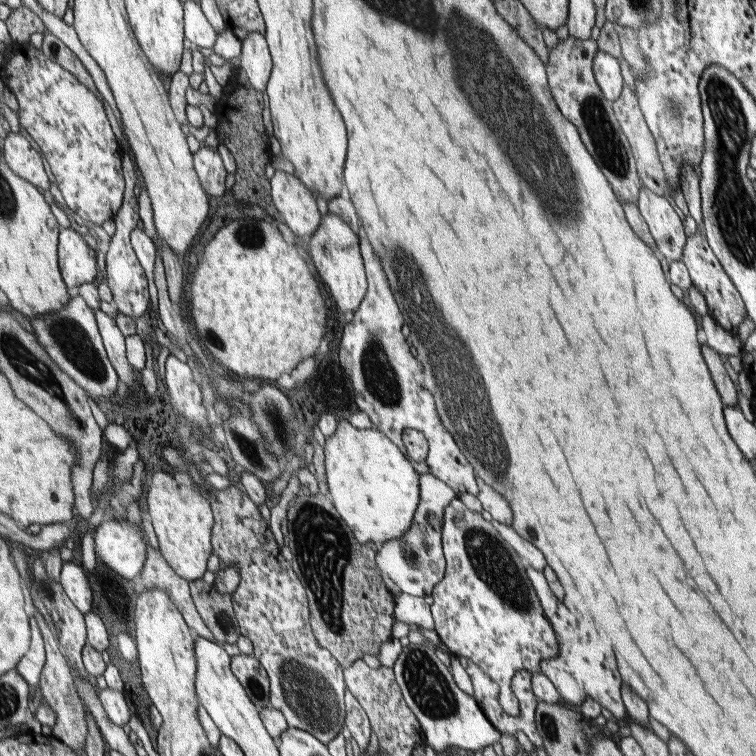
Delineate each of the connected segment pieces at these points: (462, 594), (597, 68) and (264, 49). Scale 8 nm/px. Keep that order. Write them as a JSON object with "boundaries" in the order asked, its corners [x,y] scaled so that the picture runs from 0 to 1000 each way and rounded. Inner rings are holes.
{"boundaries":[[[[607,659],[597,661],[586,675],[586,701],[583,701],[583,728],[589,735],[589,762],[570,780],[570,815],[575,823],[575,836],[581,847],[594,857],[602,870],[620,870],[631,878],[652,902],[660,905],[660,931],[668,944],[687,944],[687,926],[676,913],[676,897],[684,886],[694,886],[700,892],[713,889],[713,876],[721,870],[739,868],[737,841],[731,836],[729,823],[724,820],[716,796],[697,765],[697,749],[689,735],[684,735],[663,706],[642,690],[634,677],[618,675]]],[[[790,69],[784,77],[784,98],[787,98],[787,106],[795,116],[795,122],[798,122],[798,130],[811,135],[821,127],[824,106],[819,98],[819,79],[816,77],[811,77],[803,69]]],[[[329,45],[319,53],[316,82],[316,90],[324,95],[329,114],[340,122],[351,122],[361,93],[361,79],[348,45]]]]}

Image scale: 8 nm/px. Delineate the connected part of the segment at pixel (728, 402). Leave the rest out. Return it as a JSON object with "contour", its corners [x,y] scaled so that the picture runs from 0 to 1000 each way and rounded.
{"contour":[[[925,437],[925,444],[922,444],[925,455],[927,455],[927,471],[938,487],[938,495],[940,495],[940,503],[951,519],[951,526],[956,532],[959,540],[972,540],[975,537],[975,516],[972,516],[972,508],[970,503],[964,500],[964,495],[959,492],[956,487],[956,479],[954,479],[954,471],[940,463],[935,455],[933,455],[933,444],[927,442]]]}

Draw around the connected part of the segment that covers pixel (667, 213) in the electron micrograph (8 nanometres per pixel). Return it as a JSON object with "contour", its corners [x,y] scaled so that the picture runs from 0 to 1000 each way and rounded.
{"contour":[[[848,246],[843,259],[843,275],[851,294],[858,302],[858,310],[869,325],[869,333],[888,344],[901,344],[903,325],[909,315],[903,312],[901,288],[890,280],[885,267],[866,257],[864,251]]]}

